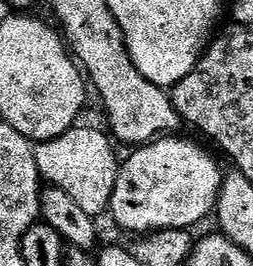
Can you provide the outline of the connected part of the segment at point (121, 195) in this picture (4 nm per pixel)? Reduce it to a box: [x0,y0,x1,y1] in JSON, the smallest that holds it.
[109,136,224,236]

